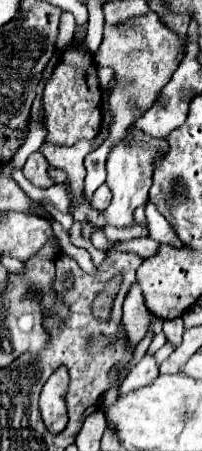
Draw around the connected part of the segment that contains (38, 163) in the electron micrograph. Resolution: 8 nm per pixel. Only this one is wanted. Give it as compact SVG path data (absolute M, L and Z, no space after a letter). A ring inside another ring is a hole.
M35 152L35 154L31 154L31 156L27 158L25 168L23 168L23 174L25 174L25 178L27 178L29 182L33 182L37 188L49 188L49 186L53 186L53 182L51 182L51 178L49 178L47 170L49 170L47 160L43 158L41 152Z

